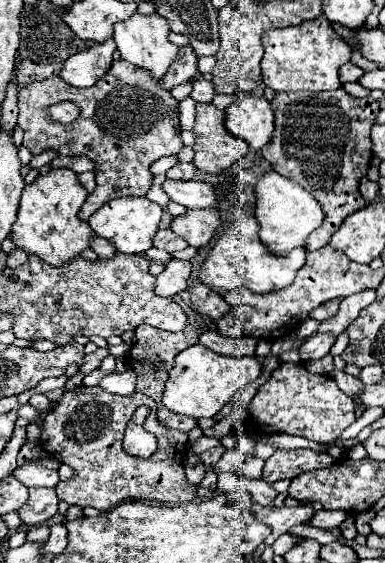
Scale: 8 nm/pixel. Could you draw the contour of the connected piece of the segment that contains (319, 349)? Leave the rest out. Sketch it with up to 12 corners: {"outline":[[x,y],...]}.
{"outline":[[315,333],[303,341],[299,353],[305,361],[329,353],[335,337]]}

